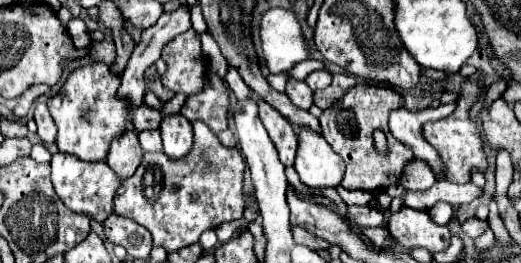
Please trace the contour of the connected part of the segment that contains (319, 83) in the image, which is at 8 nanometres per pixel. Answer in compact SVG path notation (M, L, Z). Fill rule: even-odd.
M312 72L312 74L306 78L306 84L308 84L312 90L328 88L330 82L332 82L332 74L330 74L330 72Z

